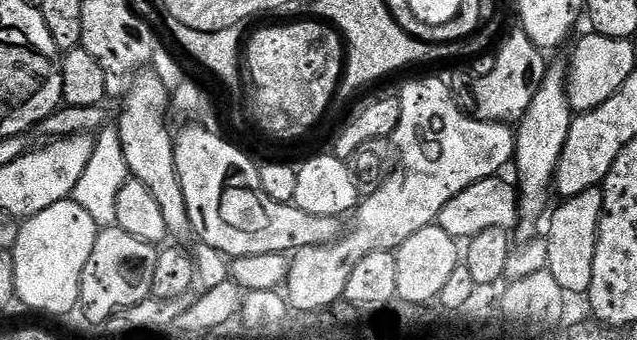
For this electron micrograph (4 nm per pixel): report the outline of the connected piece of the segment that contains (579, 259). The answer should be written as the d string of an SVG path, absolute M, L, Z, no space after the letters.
M592 187L575 197L558 202L557 212L553 216L550 214L549 233L544 236L547 245L548 269L562 289L570 296L584 296L591 285L591 273L595 269L595 245L597 244L597 234L601 224L601 214L603 213L604 190L601 187Z

